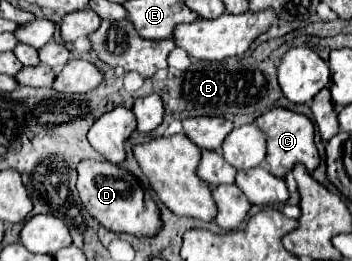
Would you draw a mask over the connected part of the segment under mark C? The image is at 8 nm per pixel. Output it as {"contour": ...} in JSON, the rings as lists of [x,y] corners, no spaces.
{"contour":[[[273,108],[265,114],[261,114],[259,118],[255,118],[255,124],[267,136],[265,166],[273,176],[283,178],[297,162],[301,162],[309,172],[319,166],[319,154],[317,154],[317,148],[313,144],[313,122],[307,116],[285,110],[285,108]]]}

